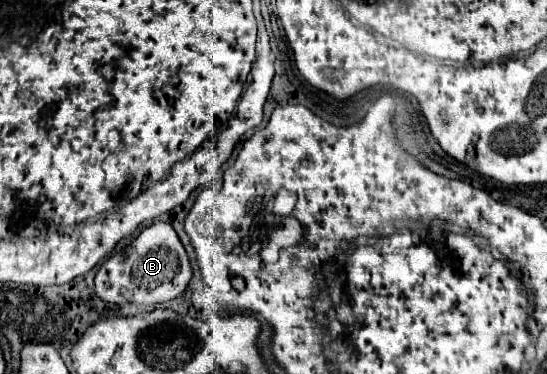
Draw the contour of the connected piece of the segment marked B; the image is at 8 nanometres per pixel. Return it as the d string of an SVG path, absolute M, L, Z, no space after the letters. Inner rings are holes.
M155 222L149 228L143 228L135 238L135 252L129 258L121 254L105 260L95 276L95 294L111 304L161 304L179 296L193 272L189 266L187 252L175 234L173 226L167 222Z

